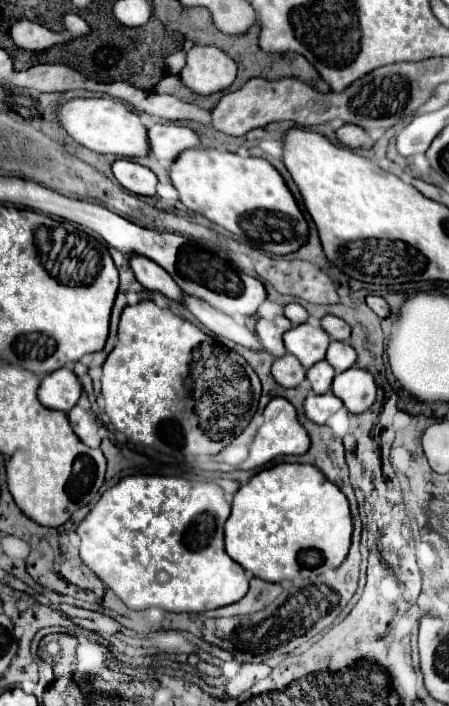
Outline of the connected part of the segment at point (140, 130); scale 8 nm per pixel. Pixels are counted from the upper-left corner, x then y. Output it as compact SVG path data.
M108 97L70 99L68 103L58 107L58 119L74 141L78 141L80 145L96 153L112 153L118 157L148 157L150 155L146 125L138 117L138 113L130 111L124 103L118 103L114 99L108 99Z

